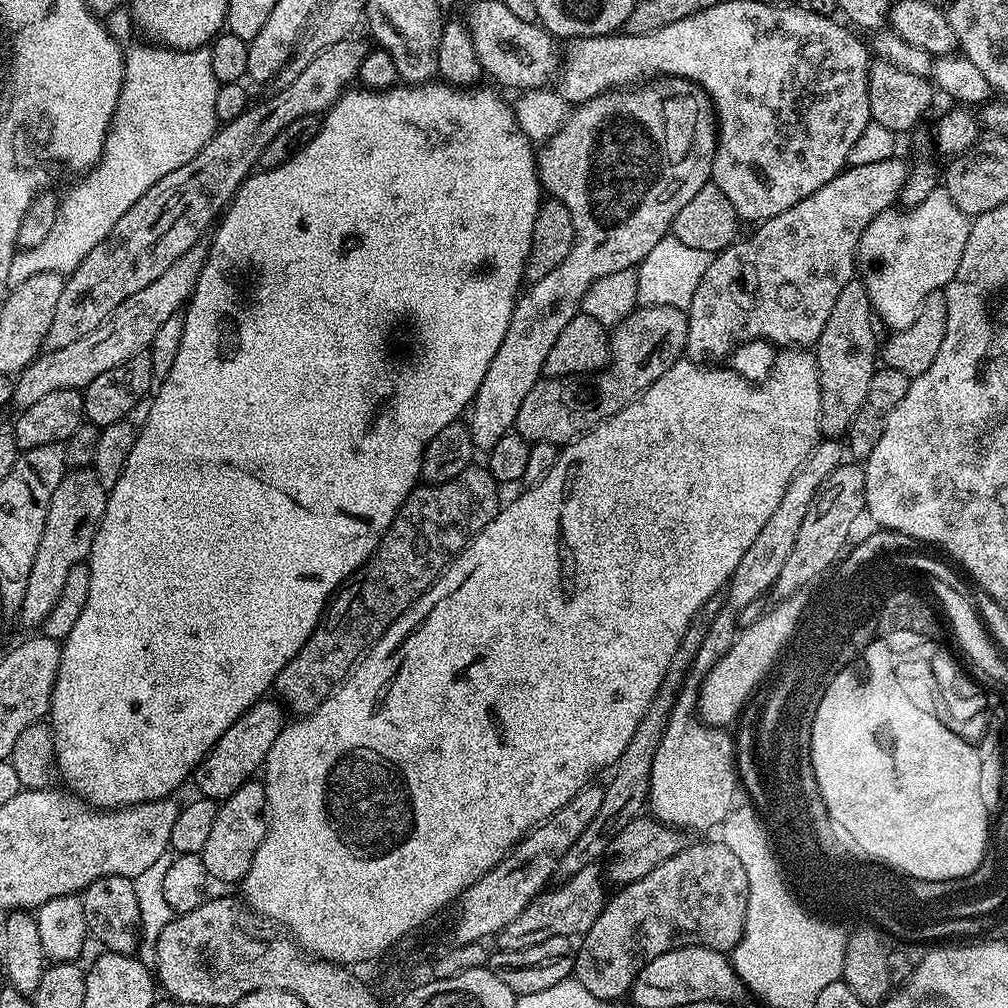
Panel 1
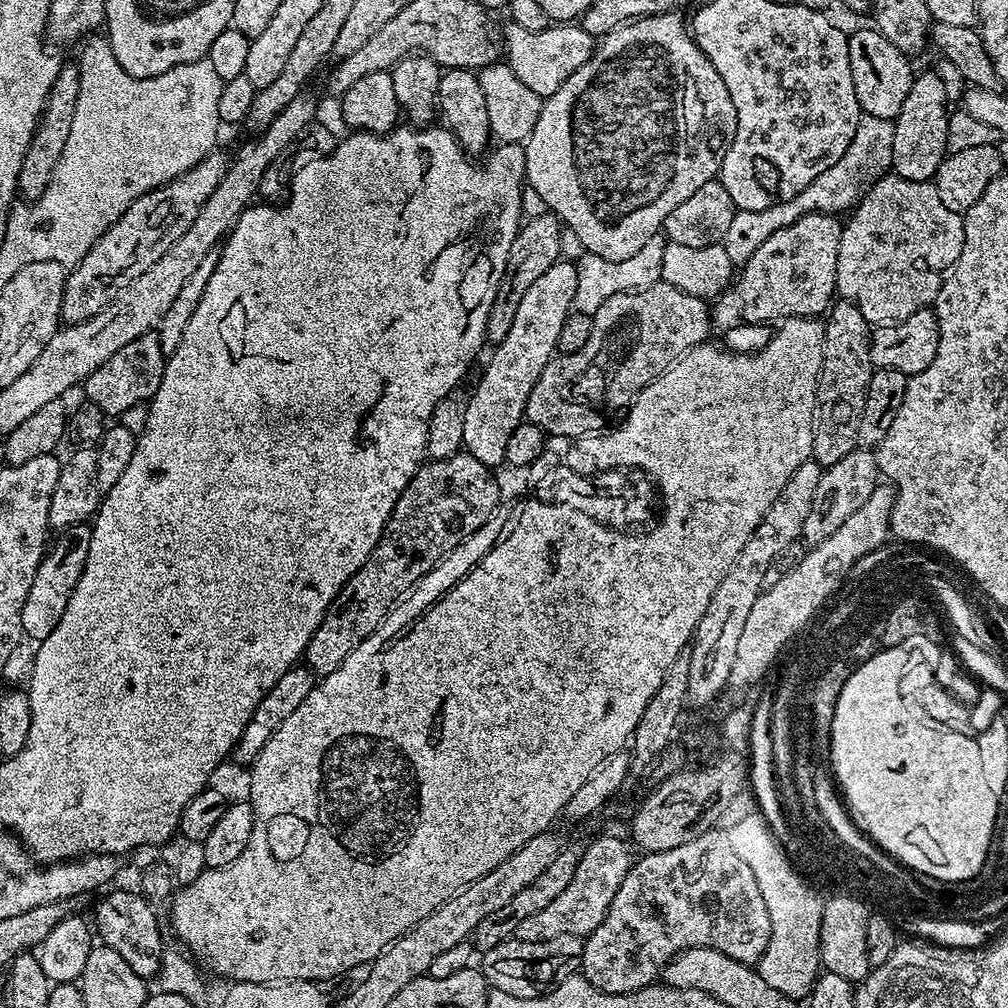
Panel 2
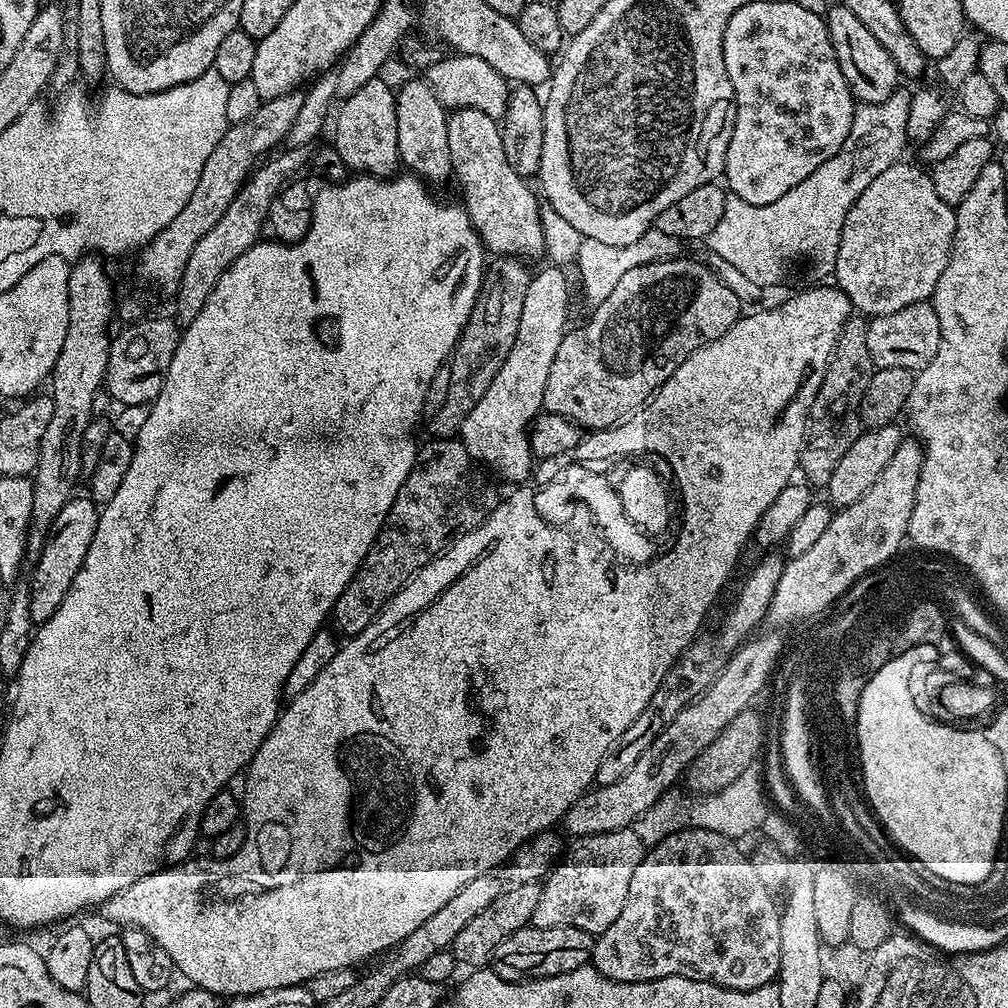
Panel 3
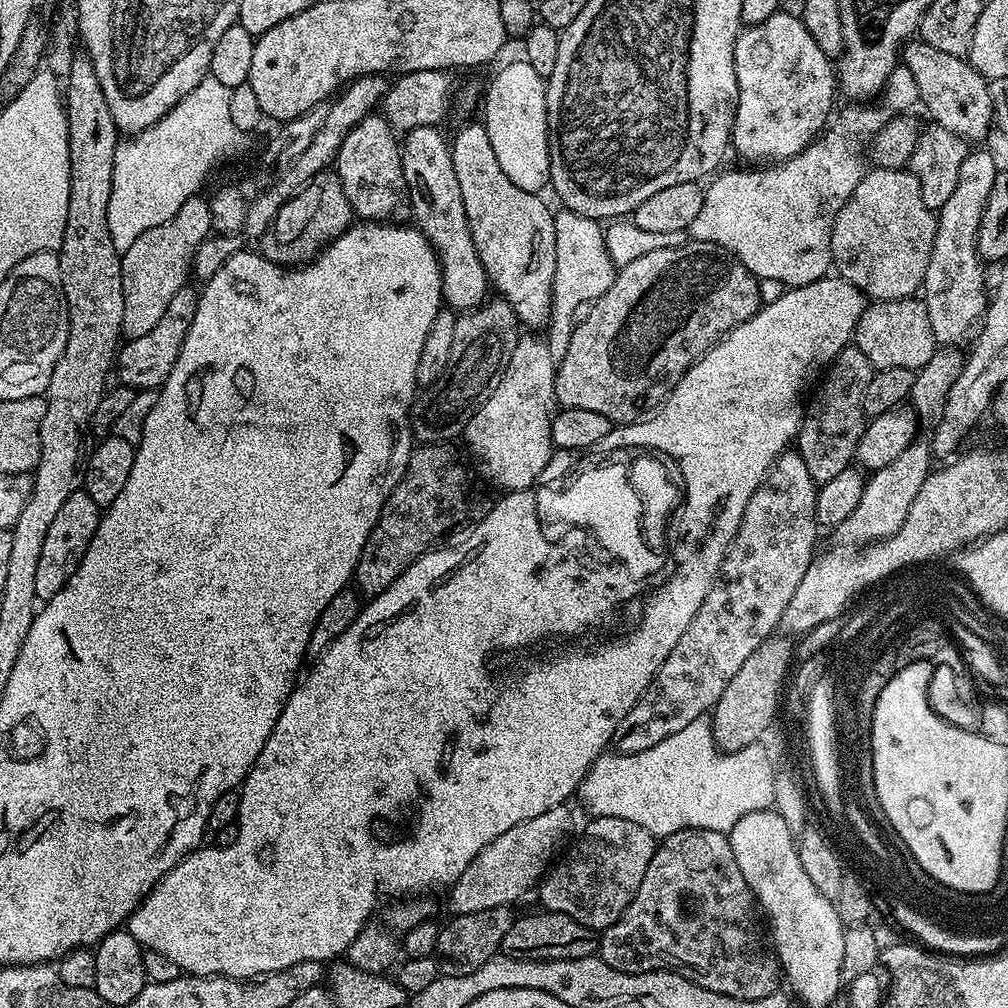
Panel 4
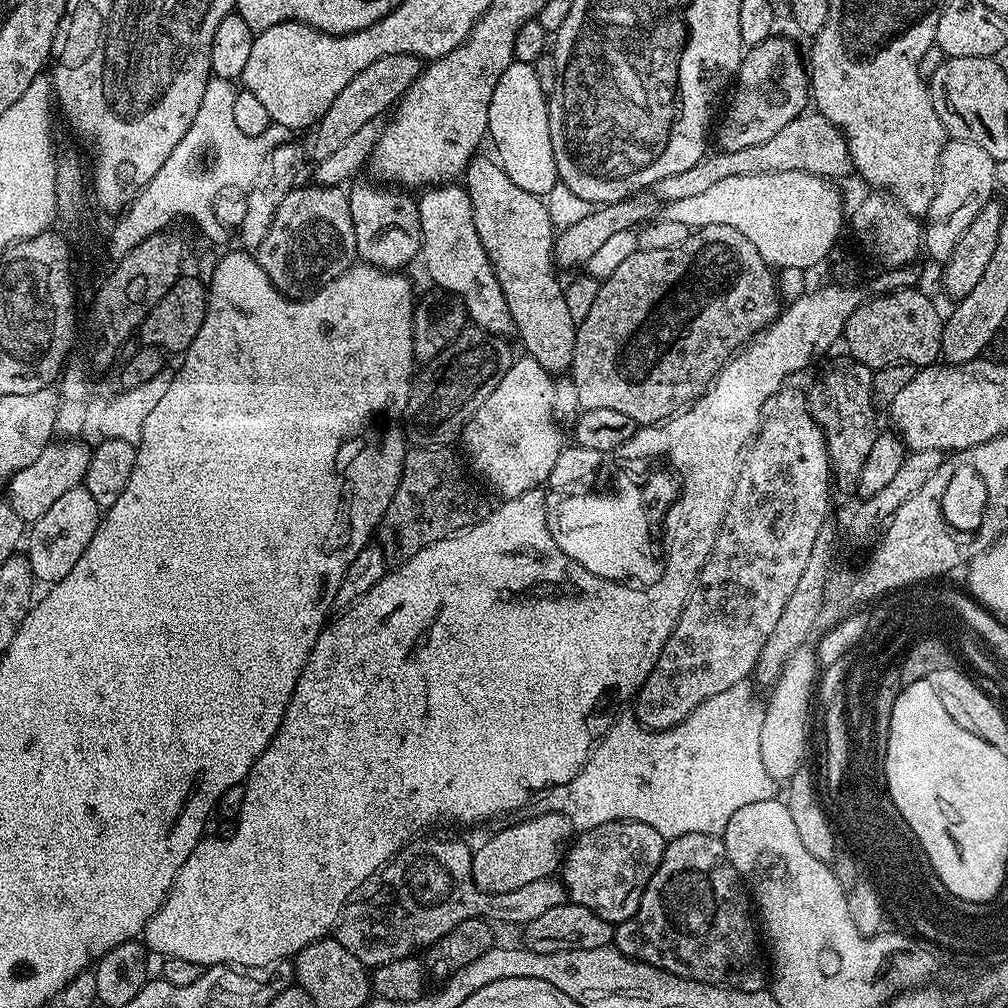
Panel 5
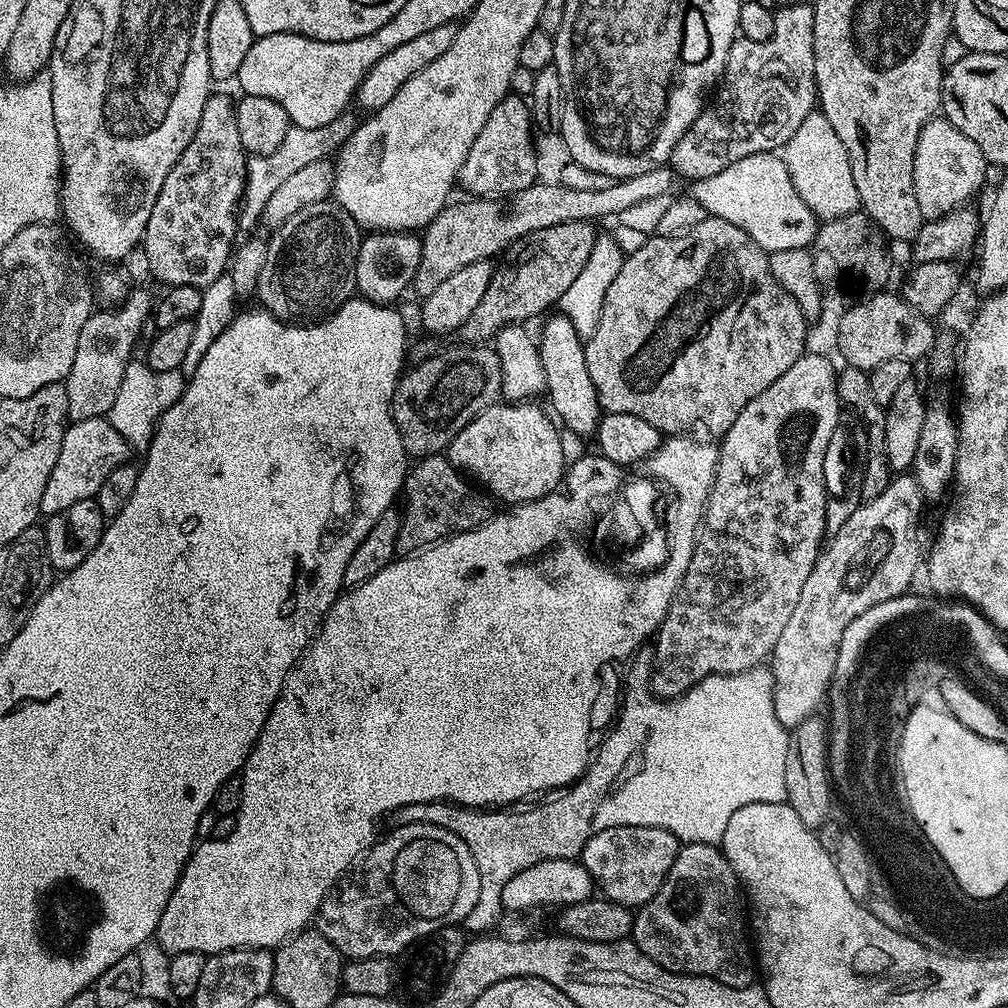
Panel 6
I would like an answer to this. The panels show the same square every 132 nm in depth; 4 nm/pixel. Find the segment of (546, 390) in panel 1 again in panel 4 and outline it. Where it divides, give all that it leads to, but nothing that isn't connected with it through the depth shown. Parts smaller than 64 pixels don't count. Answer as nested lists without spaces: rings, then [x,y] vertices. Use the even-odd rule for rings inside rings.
[[[692,240],[682,245],[680,248],[653,250],[650,254],[645,254],[642,258],[637,258],[634,262],[621,267],[616,273],[613,285],[601,297],[590,304],[589,311],[575,325],[573,337],[570,338],[570,346],[567,347],[566,358],[556,366],[556,391],[554,400],[560,408],[577,408],[578,410],[594,410],[602,414],[613,425],[630,424],[633,420],[641,419],[643,408],[652,410],[663,401],[664,397],[676,387],[676,383],[684,376],[684,373],[716,343],[722,336],[728,335],[732,328],[736,328],[742,322],[749,320],[756,311],[762,307],[760,303],[761,281],[753,276],[750,270],[737,256],[733,256],[725,248],[719,248],[710,242],[698,242]]]

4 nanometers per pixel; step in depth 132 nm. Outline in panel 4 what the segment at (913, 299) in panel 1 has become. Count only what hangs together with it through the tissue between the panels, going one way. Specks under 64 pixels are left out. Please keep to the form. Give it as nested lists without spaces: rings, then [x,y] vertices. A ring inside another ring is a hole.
[[[877,168],[864,173],[862,182],[854,186],[854,194],[837,214],[832,227],[832,262],[840,279],[858,286],[865,297],[878,300],[907,300],[923,289],[926,266],[934,250],[934,234],[938,216],[922,202],[918,178],[904,168]]]

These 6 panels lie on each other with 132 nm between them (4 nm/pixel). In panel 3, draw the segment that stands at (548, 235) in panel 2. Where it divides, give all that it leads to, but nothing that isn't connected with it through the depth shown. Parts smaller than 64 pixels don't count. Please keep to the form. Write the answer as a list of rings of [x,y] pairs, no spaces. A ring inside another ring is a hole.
[[[496,256],[493,261],[493,264],[491,261],[487,265],[484,287],[480,289],[474,310],[452,352],[450,367],[447,369],[450,386],[446,402],[442,402],[442,408],[430,420],[431,435],[436,438],[452,438],[459,433],[466,414],[470,414],[470,410],[478,406],[478,398],[490,390],[490,382],[494,382],[498,370],[502,370],[502,362],[506,362],[506,354],[510,354],[514,338],[518,338],[522,298],[526,294],[526,286],[530,286],[533,273],[528,272],[529,265],[523,259],[514,256]]]

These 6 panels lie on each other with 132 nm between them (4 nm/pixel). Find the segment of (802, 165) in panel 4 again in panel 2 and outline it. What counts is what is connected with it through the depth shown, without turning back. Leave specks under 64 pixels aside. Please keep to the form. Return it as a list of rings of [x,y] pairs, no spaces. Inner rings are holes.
[[[861,115],[858,122],[858,130],[854,130],[854,138],[850,146],[846,146],[846,154],[830,166],[830,170],[822,170],[802,194],[790,198],[790,202],[782,202],[778,206],[770,206],[766,210],[750,210],[742,212],[737,210],[734,214],[734,222],[730,222],[730,230],[726,230],[722,241],[726,254],[730,254],[730,262],[734,266],[743,266],[778,230],[790,226],[798,218],[802,218],[811,212],[831,212],[833,214],[847,213],[856,207],[860,197],[865,191],[877,184],[883,176],[889,175],[892,166],[892,155],[894,154],[894,123],[886,118],[874,118],[873,116]]]

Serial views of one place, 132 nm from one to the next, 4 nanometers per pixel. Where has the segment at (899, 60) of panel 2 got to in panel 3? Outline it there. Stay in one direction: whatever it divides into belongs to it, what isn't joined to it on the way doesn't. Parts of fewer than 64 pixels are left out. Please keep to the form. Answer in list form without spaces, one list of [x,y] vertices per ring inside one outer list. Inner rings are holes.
[[[836,2],[829,12],[826,12],[824,21],[830,34],[830,46],[834,46],[834,58],[838,58],[838,66],[842,66],[842,78],[846,78],[848,87],[852,89],[853,97],[860,104],[877,104],[886,102],[890,94],[898,91],[898,82],[902,77],[894,58],[886,54],[886,49],[878,43],[878,38],[862,26],[862,21],[846,10],[842,2]]]

